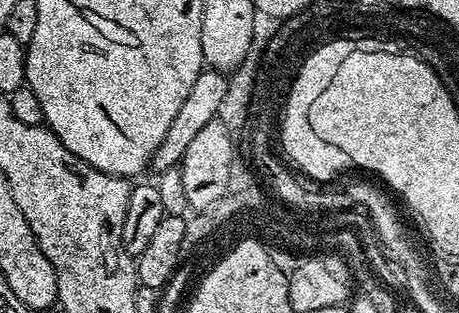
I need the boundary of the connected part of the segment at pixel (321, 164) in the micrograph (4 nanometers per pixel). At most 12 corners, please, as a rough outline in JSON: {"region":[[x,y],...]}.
{"region":[[333,44],[303,68],[282,106],[283,149],[315,181],[363,171],[311,125],[315,101],[360,50]]}

